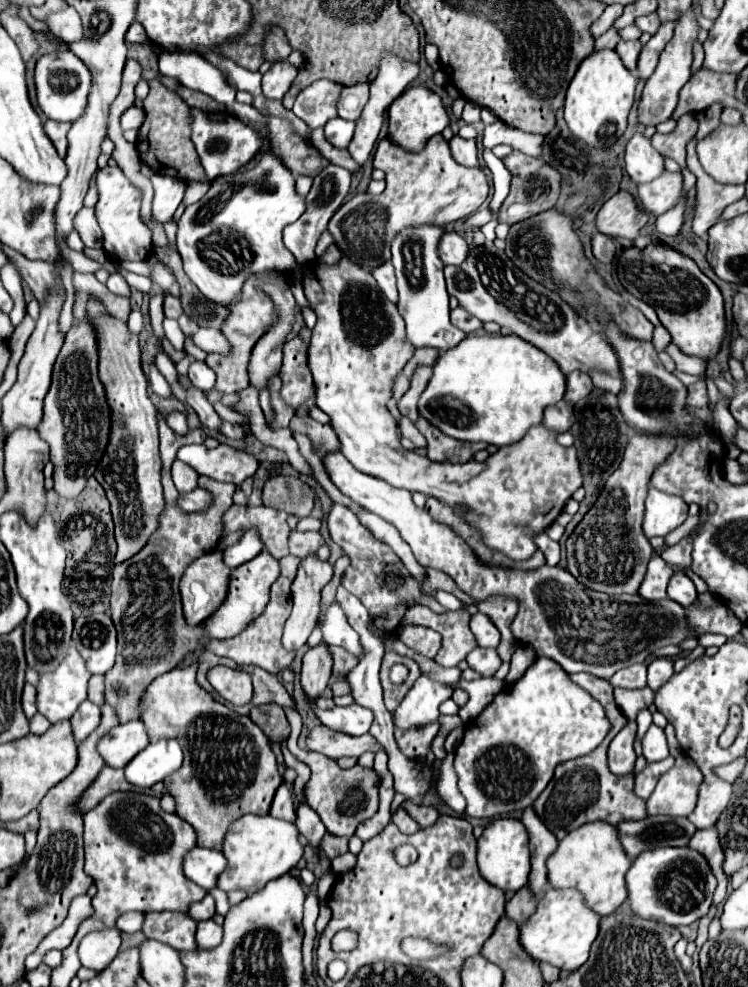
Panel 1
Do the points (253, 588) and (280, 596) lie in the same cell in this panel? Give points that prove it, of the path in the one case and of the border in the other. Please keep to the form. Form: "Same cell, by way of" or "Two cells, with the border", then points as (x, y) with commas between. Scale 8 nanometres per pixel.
Two cells, with the border (230, 638), (240, 634), (266, 608), (272, 584), (280, 577), (280, 561)

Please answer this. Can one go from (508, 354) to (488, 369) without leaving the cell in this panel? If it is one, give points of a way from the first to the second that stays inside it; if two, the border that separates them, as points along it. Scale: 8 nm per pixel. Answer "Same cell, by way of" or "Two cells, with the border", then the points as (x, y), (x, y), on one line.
Same cell, by way of (498, 362)

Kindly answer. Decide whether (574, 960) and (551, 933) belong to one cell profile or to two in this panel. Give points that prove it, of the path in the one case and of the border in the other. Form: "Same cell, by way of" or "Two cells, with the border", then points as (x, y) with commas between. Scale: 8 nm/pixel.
Same cell, by way of (561, 947)

